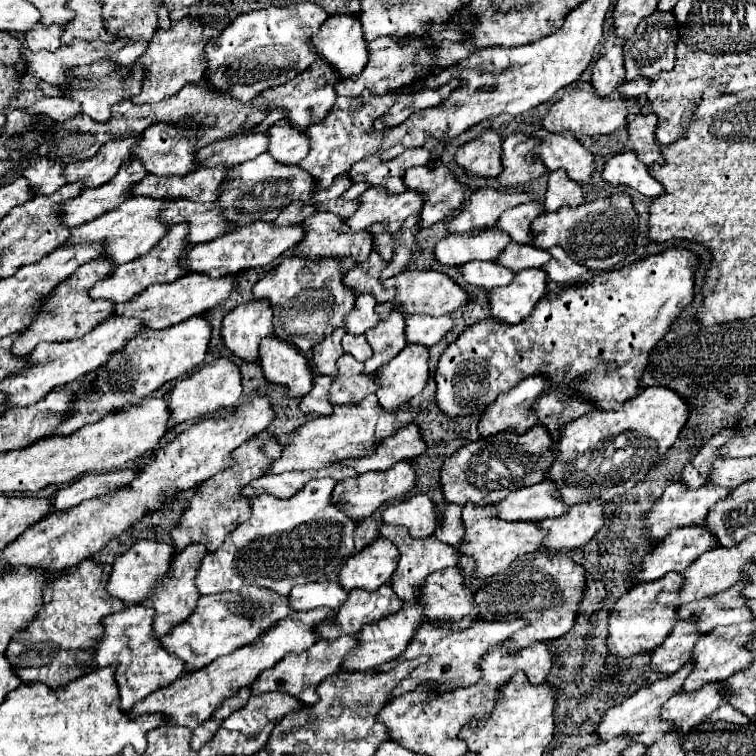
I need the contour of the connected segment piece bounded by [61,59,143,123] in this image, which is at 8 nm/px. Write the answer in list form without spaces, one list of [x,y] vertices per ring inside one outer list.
[[[109,59],[101,61],[101,63],[95,61],[91,65],[83,65],[83,67],[71,67],[71,71],[67,71],[67,83],[61,85],[61,89],[63,89],[61,97],[77,101],[81,105],[81,113],[89,115],[97,123],[105,123],[105,121],[109,121],[109,115],[111,115],[109,109],[113,103],[117,103],[121,99],[129,99],[141,91],[141,77],[143,77],[141,67],[137,67],[137,71],[129,79],[123,79],[123,73],[127,69],[129,67],[117,67]]]

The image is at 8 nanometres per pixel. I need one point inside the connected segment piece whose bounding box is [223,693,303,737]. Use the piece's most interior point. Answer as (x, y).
(260, 710)

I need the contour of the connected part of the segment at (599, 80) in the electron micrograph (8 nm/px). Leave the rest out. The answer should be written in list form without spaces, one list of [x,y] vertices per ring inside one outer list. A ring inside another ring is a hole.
[[[613,31],[607,35],[603,49],[591,69],[591,85],[597,95],[613,93],[625,81],[625,67],[623,67],[623,39],[617,37]]]

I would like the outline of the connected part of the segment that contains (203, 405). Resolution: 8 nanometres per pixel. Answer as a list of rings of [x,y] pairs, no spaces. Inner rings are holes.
[[[225,357],[207,363],[205,367],[191,373],[187,379],[179,379],[169,393],[167,409],[169,409],[169,427],[175,427],[187,419],[199,419],[205,415],[213,415],[221,409],[231,409],[241,397],[241,373],[235,363]]]

